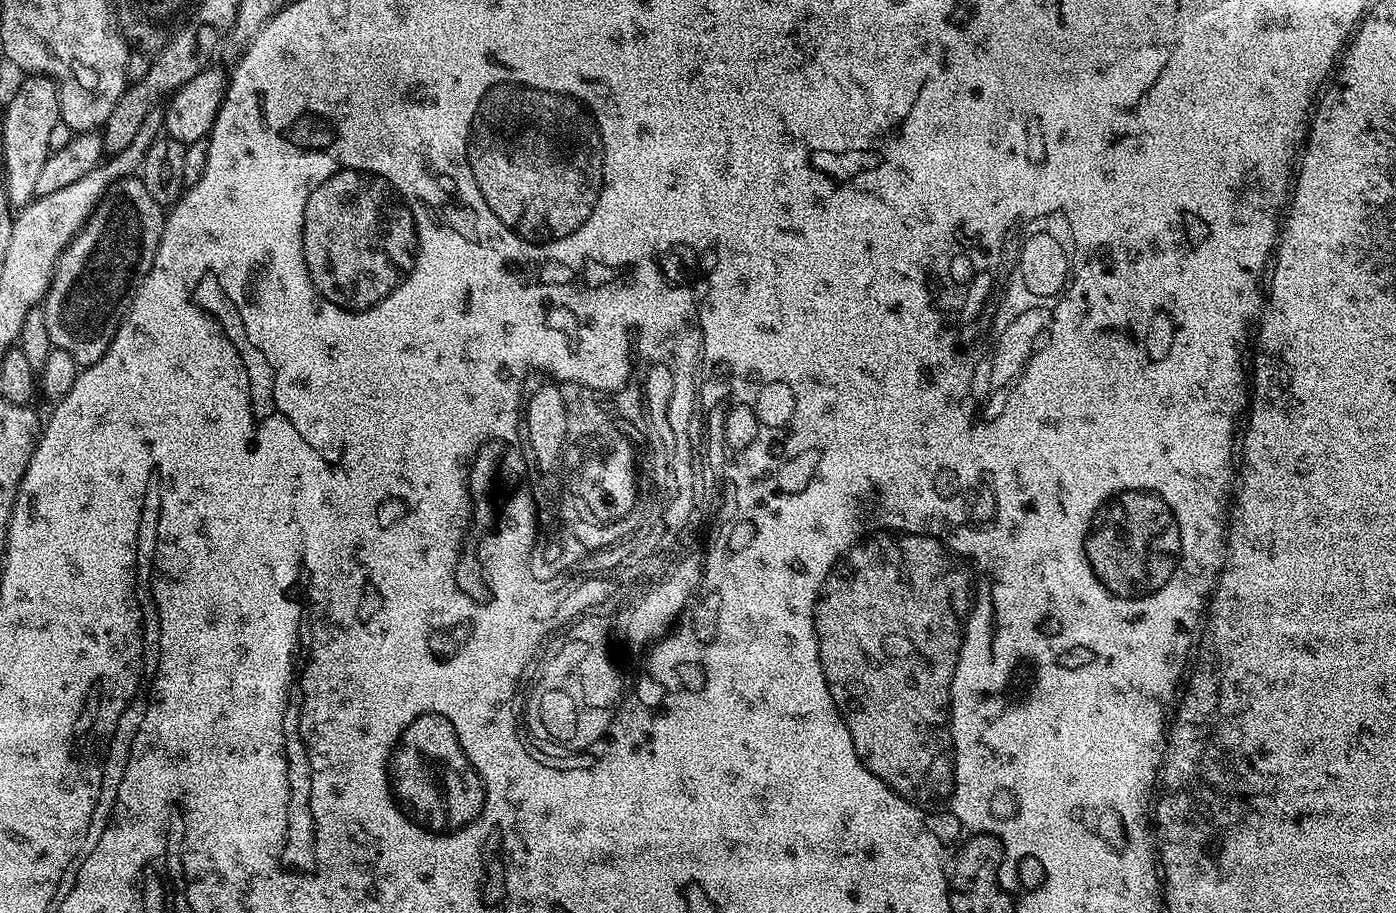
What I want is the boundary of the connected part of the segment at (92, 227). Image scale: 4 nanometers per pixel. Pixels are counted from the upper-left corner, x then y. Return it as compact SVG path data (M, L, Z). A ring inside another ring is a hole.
M139 175L127 176L124 180L112 184L100 204L90 214L82 230L66 246L52 274L52 284L42 301L46 318L46 334L50 334L53 348L66 350L70 358L81 366L98 362L110 346L118 326L124 320L138 286L144 281L158 250L162 230L166 219L165 209L146 190Z

